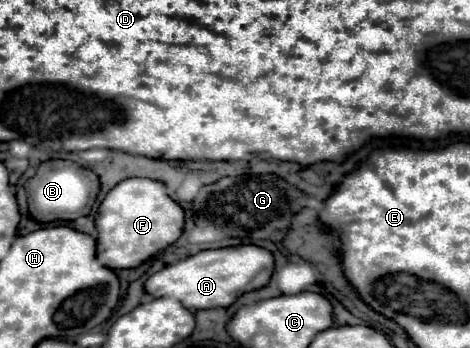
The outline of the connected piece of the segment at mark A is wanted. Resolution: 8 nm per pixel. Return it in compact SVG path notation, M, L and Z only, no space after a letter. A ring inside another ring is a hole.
M241 244L217 250L203 250L177 264L165 266L145 282L145 290L155 298L175 298L189 310L227 308L247 292L269 284L275 270L275 258L269 250L255 244Z

